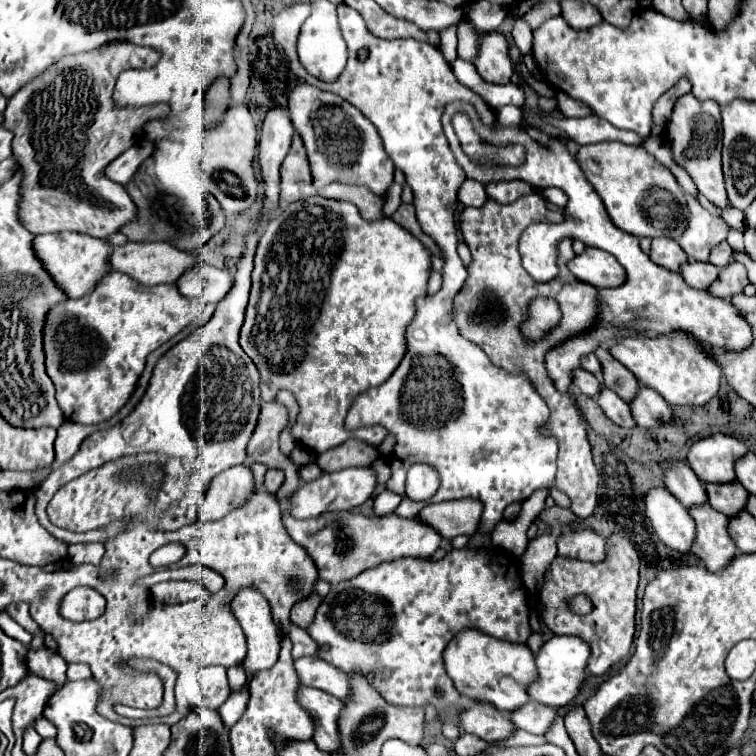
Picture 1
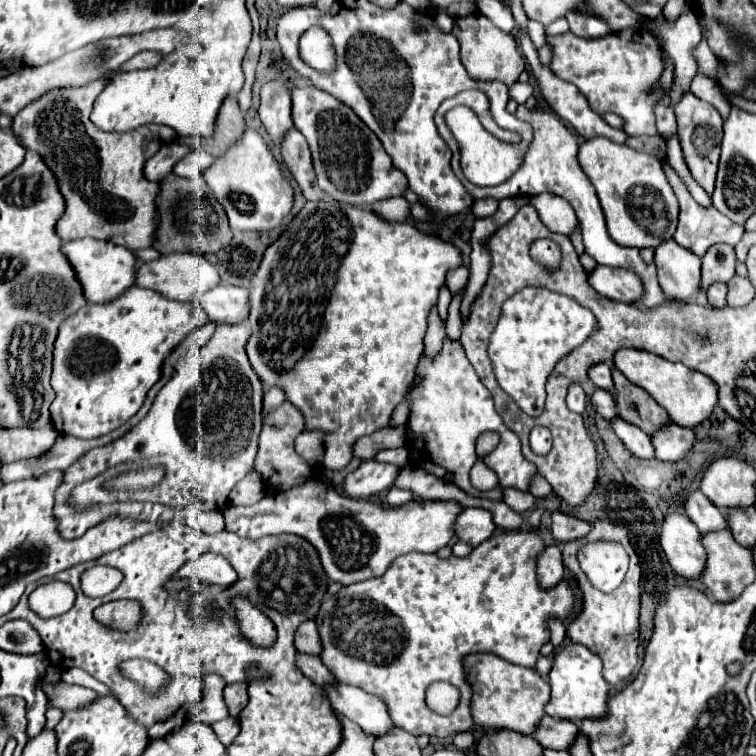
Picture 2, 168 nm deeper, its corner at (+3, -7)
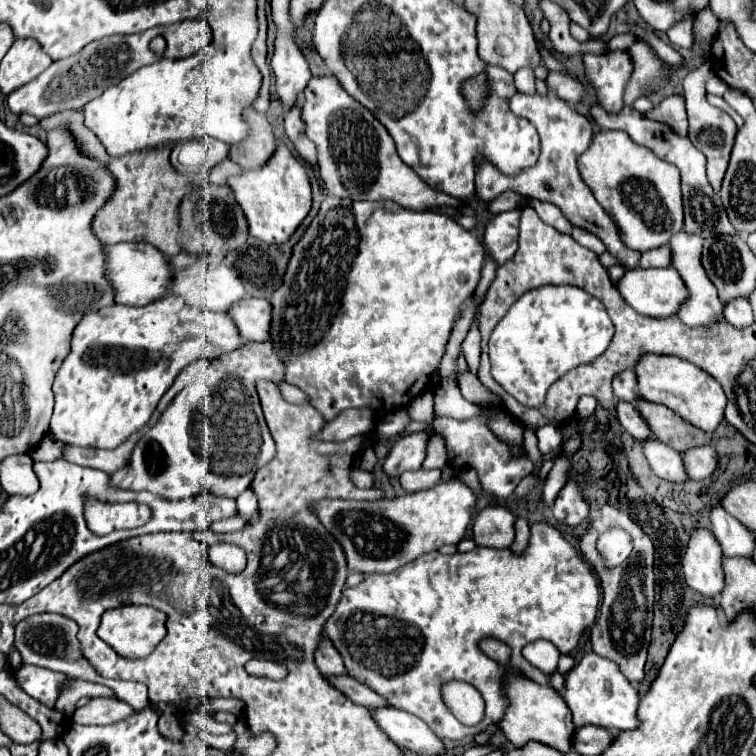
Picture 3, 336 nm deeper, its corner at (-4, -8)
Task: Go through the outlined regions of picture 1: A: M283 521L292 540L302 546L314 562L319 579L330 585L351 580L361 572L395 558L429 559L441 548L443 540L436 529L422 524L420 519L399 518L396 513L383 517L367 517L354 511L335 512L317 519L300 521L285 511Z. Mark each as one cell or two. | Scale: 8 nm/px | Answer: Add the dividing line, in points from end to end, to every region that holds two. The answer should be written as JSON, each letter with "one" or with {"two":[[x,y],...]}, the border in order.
{"A":"one"}

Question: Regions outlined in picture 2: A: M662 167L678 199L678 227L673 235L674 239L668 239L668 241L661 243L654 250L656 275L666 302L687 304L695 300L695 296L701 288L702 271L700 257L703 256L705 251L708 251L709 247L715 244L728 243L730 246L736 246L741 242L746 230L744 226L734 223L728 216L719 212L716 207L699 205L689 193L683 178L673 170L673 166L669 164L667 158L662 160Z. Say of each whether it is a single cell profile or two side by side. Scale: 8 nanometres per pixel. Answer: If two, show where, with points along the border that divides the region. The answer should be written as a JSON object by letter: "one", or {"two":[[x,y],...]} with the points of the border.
{"A":{"two":[[674,239],[678,244],[689,248],[699,258]]}}

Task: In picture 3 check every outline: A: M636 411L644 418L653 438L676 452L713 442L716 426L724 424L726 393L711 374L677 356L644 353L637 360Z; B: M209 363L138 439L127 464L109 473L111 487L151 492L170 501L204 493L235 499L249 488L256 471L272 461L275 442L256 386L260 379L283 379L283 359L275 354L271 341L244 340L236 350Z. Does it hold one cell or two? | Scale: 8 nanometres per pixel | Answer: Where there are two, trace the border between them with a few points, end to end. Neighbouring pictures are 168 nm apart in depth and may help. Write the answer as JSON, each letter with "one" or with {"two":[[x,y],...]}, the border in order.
{"A":{"two":[[637,395],[639,394],[650,401],[669,407],[687,421],[712,436]]},"B":"one"}

